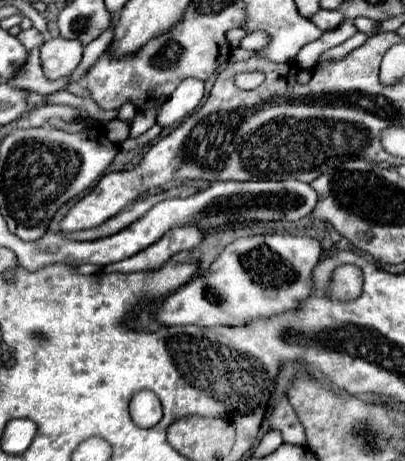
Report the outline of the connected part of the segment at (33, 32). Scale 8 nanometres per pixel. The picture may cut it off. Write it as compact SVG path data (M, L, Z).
M30 28L30 30L22 30L22 32L18 34L18 40L20 40L28 50L32 50L34 46L40 46L40 44L42 44L42 34L40 34L36 28Z

